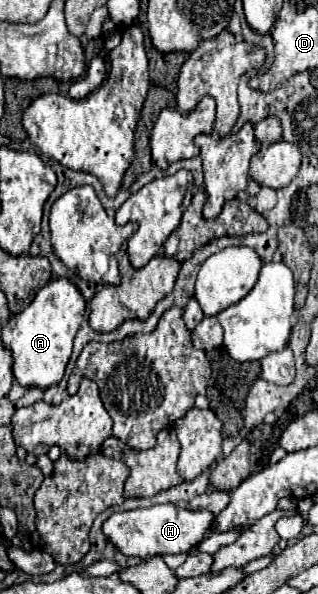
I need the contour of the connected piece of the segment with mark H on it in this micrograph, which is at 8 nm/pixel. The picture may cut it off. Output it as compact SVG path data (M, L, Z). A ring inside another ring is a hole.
M153 505L149 509L133 509L133 511L119 511L113 513L103 523L103 535L115 549L127 557L153 557L165 553L185 553L193 549L211 529L213 515L209 511L189 511L183 507L167 505Z

